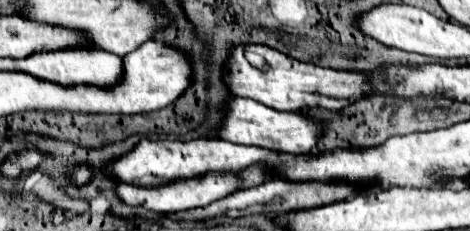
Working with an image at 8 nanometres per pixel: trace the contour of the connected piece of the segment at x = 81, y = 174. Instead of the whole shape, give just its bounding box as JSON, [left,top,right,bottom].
[72,165,92,187]

